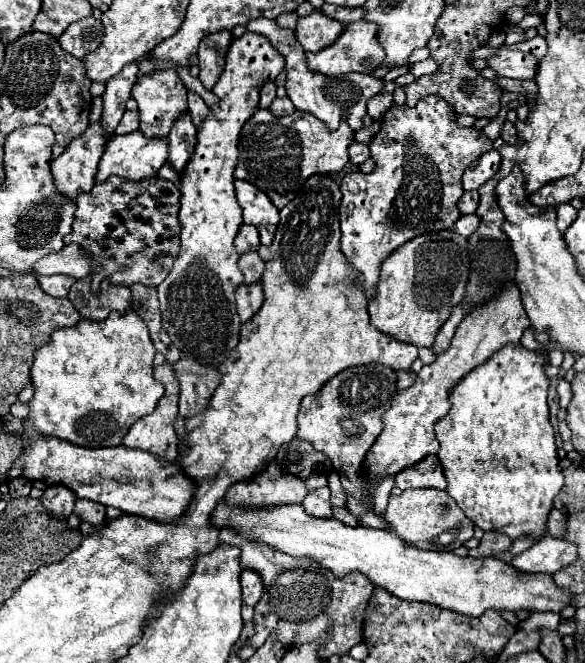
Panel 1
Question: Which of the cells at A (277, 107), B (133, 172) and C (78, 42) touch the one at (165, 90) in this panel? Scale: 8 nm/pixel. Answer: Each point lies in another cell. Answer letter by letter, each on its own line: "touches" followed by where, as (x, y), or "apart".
A: apart
B: touches (149, 136)
C: apart

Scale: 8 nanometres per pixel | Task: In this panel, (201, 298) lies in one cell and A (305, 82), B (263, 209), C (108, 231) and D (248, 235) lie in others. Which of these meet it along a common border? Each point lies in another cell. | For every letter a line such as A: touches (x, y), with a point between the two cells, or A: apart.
A: touches (271, 45)
B: touches (237, 201)
C: touches (177, 254)
D: touches (234, 239)

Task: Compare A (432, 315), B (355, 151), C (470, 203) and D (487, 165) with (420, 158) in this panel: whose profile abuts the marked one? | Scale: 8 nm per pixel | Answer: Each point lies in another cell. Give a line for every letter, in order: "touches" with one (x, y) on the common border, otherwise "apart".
A: touches (397, 248)
B: touches (369, 151)
C: touches (458, 205)
D: touches (470, 164)

